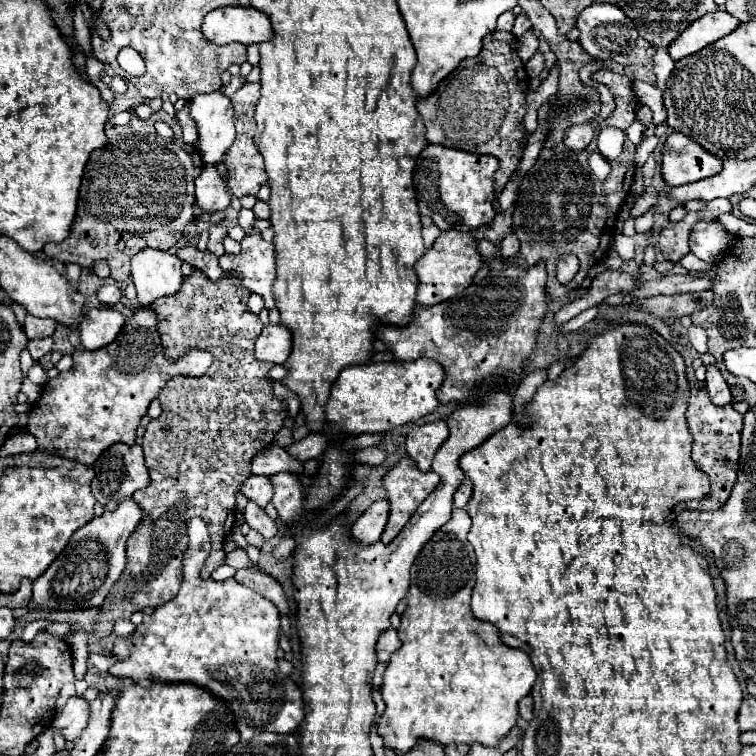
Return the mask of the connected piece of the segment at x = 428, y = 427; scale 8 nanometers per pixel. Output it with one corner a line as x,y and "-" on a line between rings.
439,419
433,423
413,427
405,439
405,449
421,471
431,471
433,455
445,443
447,437
449,437
447,423
445,419

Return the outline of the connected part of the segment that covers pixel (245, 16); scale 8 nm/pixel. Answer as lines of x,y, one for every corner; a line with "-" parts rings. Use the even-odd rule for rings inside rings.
223,7
207,13
203,19
203,35
215,45
229,43
263,43
273,37
269,17
253,7

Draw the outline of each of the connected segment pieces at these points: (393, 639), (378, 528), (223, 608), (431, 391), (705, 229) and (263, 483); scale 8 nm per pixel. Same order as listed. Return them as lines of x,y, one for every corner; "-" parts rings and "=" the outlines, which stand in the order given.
393,627
387,629
379,637
379,643
377,643
377,657
379,657
379,661
385,661
387,663
389,657
391,657
391,653
395,653
399,647
401,647
401,641
397,637
397,631
=
379,499
375,501
357,521
355,521
355,529
351,531
353,537
363,543
377,543
381,539
381,533
387,525
387,517
389,517
389,501
387,499
=
193,517
187,523
189,549
183,555
183,583
175,599
157,607
151,615
145,615
143,623
135,629
133,649
125,661
111,665
111,677
129,677
141,685
151,685
153,681
163,683
193,683
201,685
215,697
227,701
231,715
235,717
235,727
239,729
241,741
249,741
259,733
293,733
303,717
303,695
297,683
287,679
277,669
277,647
279,647
279,611
277,607
255,593
253,589
239,585
235,579
213,581
201,579
199,571
205,563
205,557
211,553
209,531
203,519
=
417,359
417,361
393,361
393,363
367,363
367,365
351,365
343,369
333,383
329,403
325,407
327,421
331,423
325,435
307,435
293,445
287,447
287,453
305,463
309,459
319,459
329,443
329,433
333,437
339,435
361,435
361,433
385,433
393,427
401,427
405,423
417,421
437,409
435,391
443,385
445,371
433,359
=
719,219
699,221
691,229
689,237
691,253
695,253
701,261
717,263
727,249
727,229
=
251,475
251,477
241,485
241,493
243,493
249,501
255,501
261,509
265,509
265,505
271,501
273,485
269,483
269,477

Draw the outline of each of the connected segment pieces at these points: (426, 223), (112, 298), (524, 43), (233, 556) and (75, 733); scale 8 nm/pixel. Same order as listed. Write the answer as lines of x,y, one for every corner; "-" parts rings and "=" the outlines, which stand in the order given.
423,217
421,219
421,223
423,223
423,241
425,241
425,247
429,249
433,243
435,243
435,239
439,237
439,227
431,221
431,217
=
103,285
103,287
99,289
97,297
99,297
99,301
101,301
101,303
113,305
113,303
121,301
121,297
123,297
123,291
121,291
117,285
=
527,31
523,37
517,37
517,41
519,41
519,57
523,63
527,63
533,57
533,53
537,51
539,41
531,31
=
235,549
233,553
227,553
227,561
225,561
229,567
233,567
233,569
243,569
243,567
253,567
251,565
251,561
249,561
249,557
247,557
247,553
243,551
243,549
=
71,697
67,701
67,705
63,707
63,711
57,711
57,715
53,717
53,727
61,731
65,743
71,743
79,737
79,733
87,727
87,719
89,719
89,703
81,697

